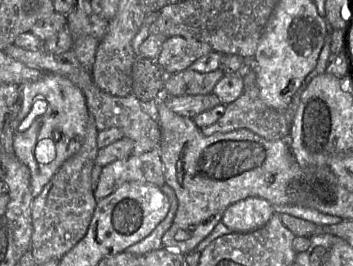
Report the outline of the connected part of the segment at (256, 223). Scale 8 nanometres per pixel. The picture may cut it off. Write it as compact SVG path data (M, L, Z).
M252 196L228 206L221 221L232 232L246 233L264 226L274 213L275 209L267 199Z

